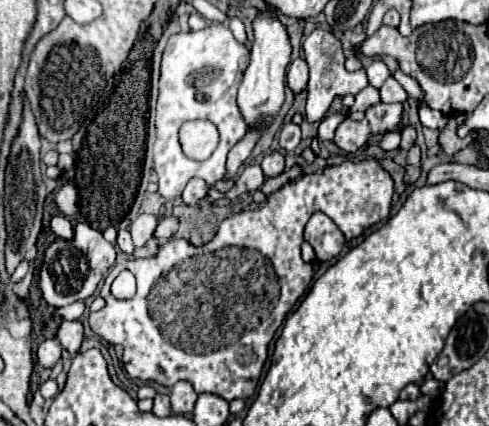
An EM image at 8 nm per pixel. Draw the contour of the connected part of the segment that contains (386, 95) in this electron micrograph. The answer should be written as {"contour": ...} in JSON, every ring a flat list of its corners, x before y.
{"contour":[[391,75,379,90,381,101,384,103,404,102,407,93,404,88]]}

